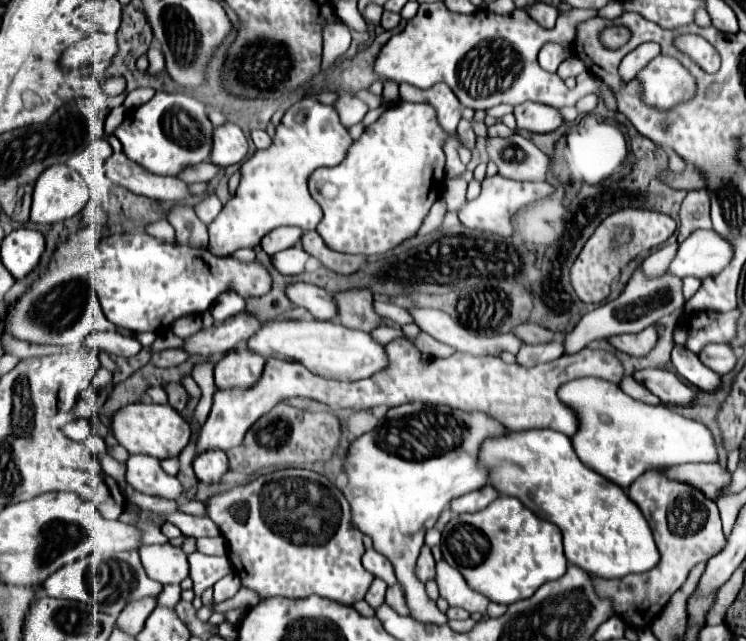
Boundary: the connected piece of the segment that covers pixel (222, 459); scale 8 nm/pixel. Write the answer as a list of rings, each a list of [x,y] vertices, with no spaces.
[[[209,450],[207,454],[197,454],[193,460],[193,470],[201,482],[213,484],[229,470],[227,456],[223,450]]]

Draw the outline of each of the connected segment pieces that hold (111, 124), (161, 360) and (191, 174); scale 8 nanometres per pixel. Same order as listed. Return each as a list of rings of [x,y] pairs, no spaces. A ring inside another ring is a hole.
[[[123,106],[113,108],[111,114],[109,114],[107,120],[105,120],[105,134],[107,134],[107,136],[113,136],[115,128],[123,122],[123,118],[125,118],[125,108],[123,108]]]
[[[169,348],[169,350],[161,350],[161,352],[155,352],[151,356],[151,362],[157,366],[157,368],[173,368],[173,366],[179,366],[181,362],[185,362],[189,358],[187,352],[183,352],[181,348]]]
[[[201,162],[199,166],[189,166],[187,170],[183,170],[183,174],[177,174],[177,178],[187,182],[187,184],[209,182],[217,172],[219,172],[219,168],[213,166],[211,162]]]

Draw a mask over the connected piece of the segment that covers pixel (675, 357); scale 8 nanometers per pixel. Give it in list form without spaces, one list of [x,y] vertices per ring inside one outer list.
[[[675,344],[671,352],[671,362],[677,374],[681,374],[685,380],[689,380],[701,390],[715,390],[719,386],[719,374],[715,374],[713,370],[707,370],[707,366],[703,366],[701,360],[685,346]]]

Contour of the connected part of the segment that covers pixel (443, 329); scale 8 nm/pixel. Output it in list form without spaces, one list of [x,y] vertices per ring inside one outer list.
[[[407,308],[407,312],[413,318],[413,324],[417,324],[423,332],[433,336],[435,340],[449,344],[457,348],[459,352],[469,352],[475,356],[495,356],[501,350],[507,350],[515,354],[519,346],[519,338],[515,334],[497,334],[495,338],[479,338],[463,330],[455,320],[449,318],[443,310],[433,310],[433,308]]]

